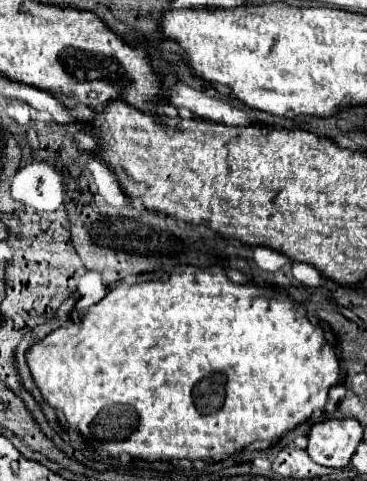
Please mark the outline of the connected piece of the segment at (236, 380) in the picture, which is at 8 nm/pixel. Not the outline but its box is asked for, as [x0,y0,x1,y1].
[27,264,341,460]

